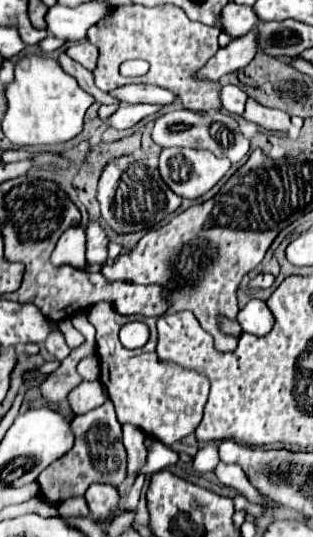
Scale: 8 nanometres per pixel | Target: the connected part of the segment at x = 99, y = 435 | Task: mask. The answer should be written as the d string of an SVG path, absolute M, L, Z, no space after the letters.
M109 400L87 414L75 416L71 422L71 430L75 434L73 448L59 460L49 464L37 478L39 494L51 506L59 506L61 502L75 496L85 496L87 488L93 482L119 486L127 478L127 450L121 442L121 428L117 424L115 410Z

